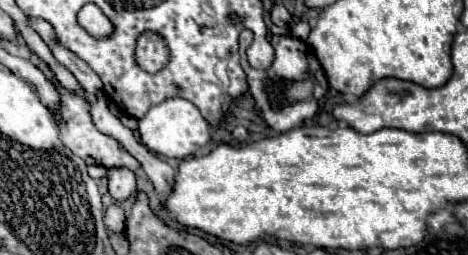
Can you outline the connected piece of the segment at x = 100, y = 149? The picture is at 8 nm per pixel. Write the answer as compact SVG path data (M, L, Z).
M60 89L60 95L62 95L62 107L60 107L60 117L62 117L62 125L58 125L58 135L62 139L62 143L74 153L78 155L82 161L86 163L94 163L94 165L102 165L102 167L126 167L126 169L138 169L138 161L112 137L100 133L92 119L90 119L90 107L88 103L76 95L76 93L70 93L66 89Z

